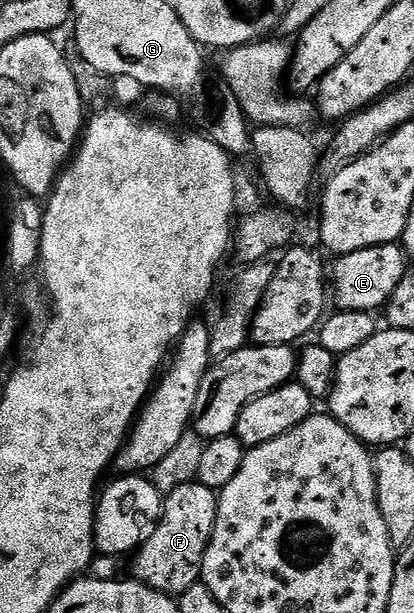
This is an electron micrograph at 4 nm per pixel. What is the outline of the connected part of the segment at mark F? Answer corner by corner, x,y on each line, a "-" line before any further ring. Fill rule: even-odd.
199,481
167,492
160,519
134,555
136,564
131,574
139,583
153,587
164,595
178,597
190,589
190,585
201,582
202,561
216,524
217,498
213,488

